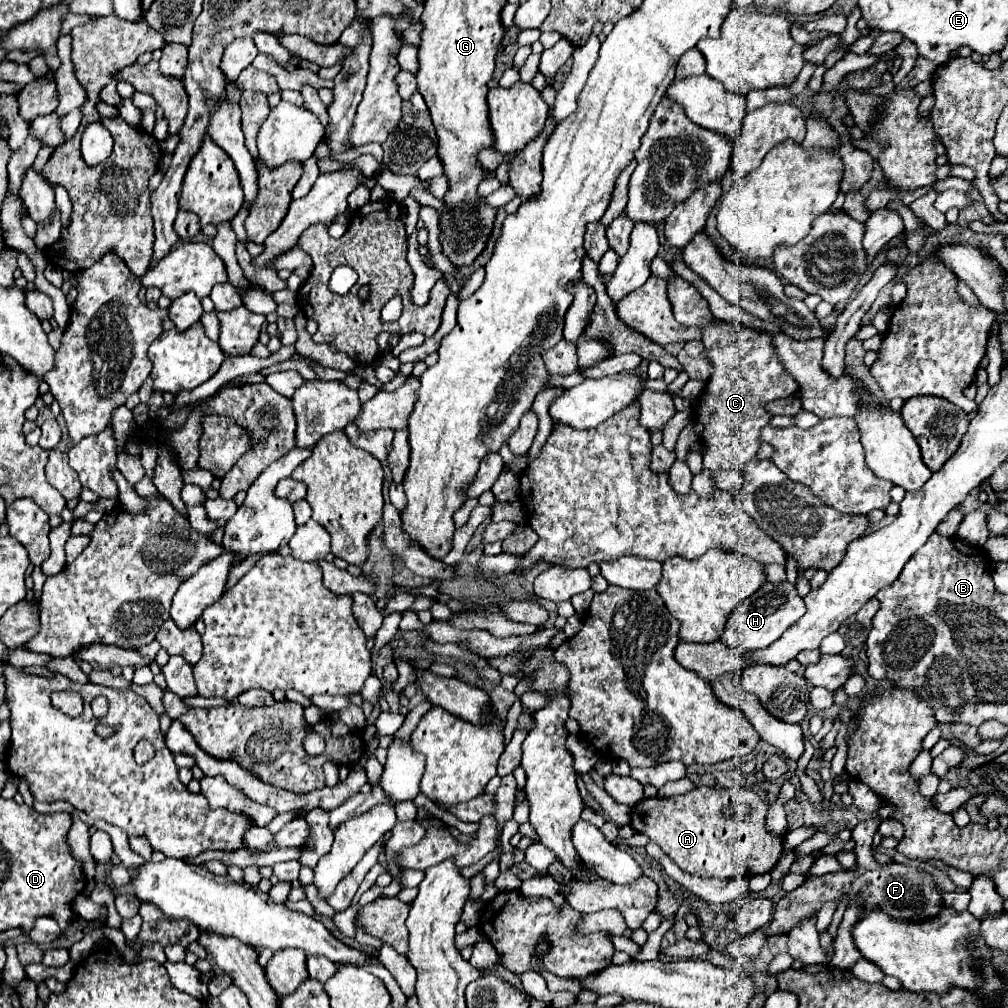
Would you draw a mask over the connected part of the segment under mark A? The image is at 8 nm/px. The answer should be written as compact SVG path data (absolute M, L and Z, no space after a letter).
M698 786L682 796L642 800L630 814L630 826L650 836L688 874L722 880L750 878L770 872L784 854L784 836L766 830L768 806L748 788Z

